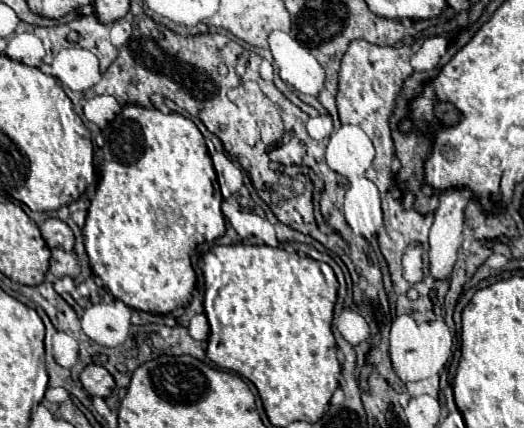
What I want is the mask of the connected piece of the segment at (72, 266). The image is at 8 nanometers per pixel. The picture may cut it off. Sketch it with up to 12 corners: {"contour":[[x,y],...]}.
{"contour":[[51,251],[49,271],[55,277],[77,277],[79,259],[73,251]]}

